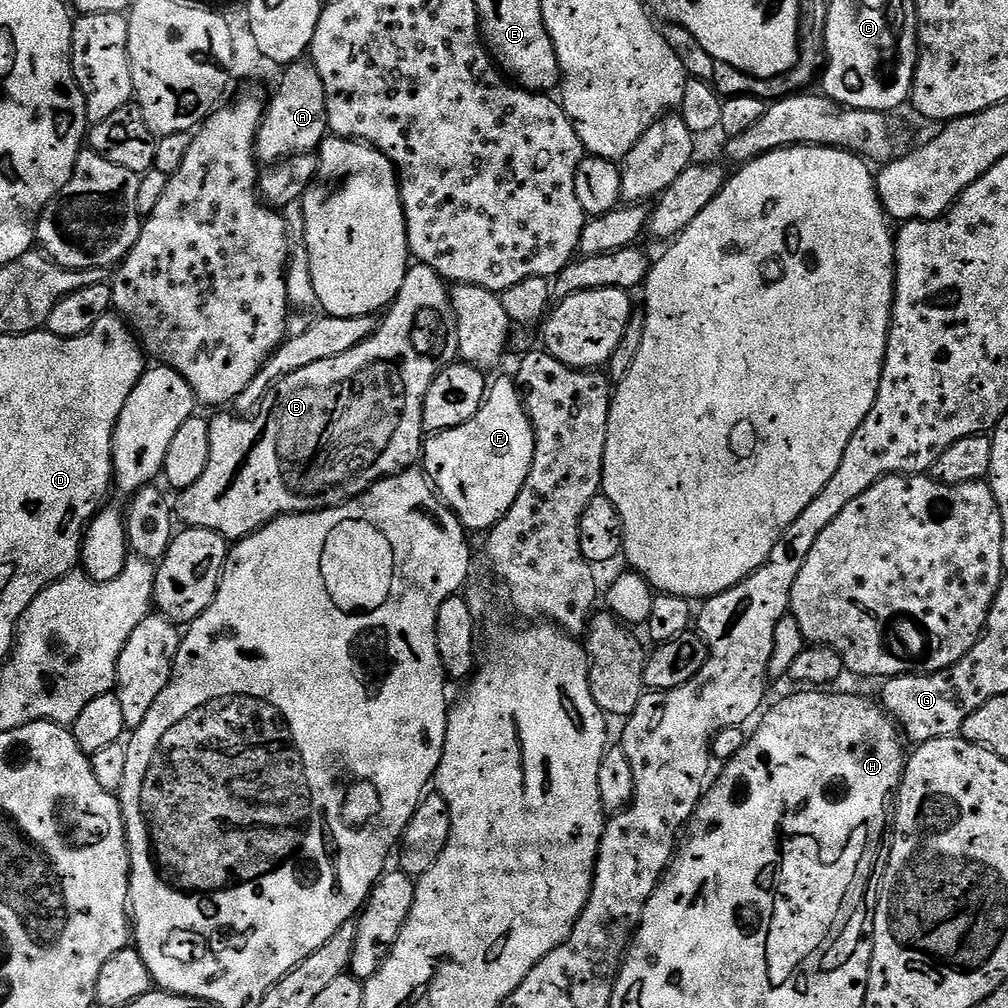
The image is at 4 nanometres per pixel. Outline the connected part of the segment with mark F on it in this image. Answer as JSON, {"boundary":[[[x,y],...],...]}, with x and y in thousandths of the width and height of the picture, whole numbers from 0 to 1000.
{"boundary":[[[508,375],[492,377],[489,381],[487,378],[474,411],[470,411],[466,419],[458,419],[458,423],[450,423],[450,427],[426,432],[419,441],[419,464],[434,492],[456,513],[457,520],[468,530],[483,529],[504,509],[506,502],[510,502],[510,494],[514,494],[514,486],[518,486],[529,458],[530,427],[520,406],[519,392]]]}

